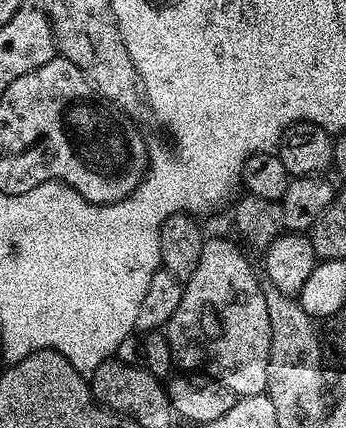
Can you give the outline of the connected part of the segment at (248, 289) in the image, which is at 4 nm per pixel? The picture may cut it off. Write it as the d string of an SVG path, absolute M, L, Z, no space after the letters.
M212 236L206 240L195 267L195 275L184 282L183 299L179 299L179 307L175 307L175 315L171 315L163 332L169 340L174 362L182 370L214 377L236 393L237 397L250 397L265 393L267 387L267 363L271 359L271 319L267 319L267 299L262 278L245 258L246 250L236 240L233 241Z

